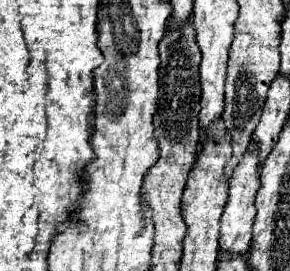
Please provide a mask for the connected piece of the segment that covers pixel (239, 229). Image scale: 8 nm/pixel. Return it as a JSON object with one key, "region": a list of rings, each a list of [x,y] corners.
{"region":[[[251,142],[241,162],[235,166],[233,176],[229,178],[229,202],[221,216],[221,236],[219,246],[229,254],[245,254],[251,246],[251,228],[255,222],[255,194],[259,190],[259,148],[257,142]]]}

